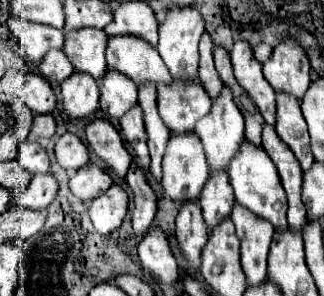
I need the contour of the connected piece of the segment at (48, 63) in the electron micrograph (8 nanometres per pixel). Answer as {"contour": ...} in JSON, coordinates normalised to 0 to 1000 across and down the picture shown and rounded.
{"contour":[[[157,172],[157,186],[145,186],[145,199],[133,199],[133,213],[120,220],[120,240],[151,274],[194,280],[194,267],[219,260],[225,226],[219,226],[213,199],[194,186],[194,172]]]}

